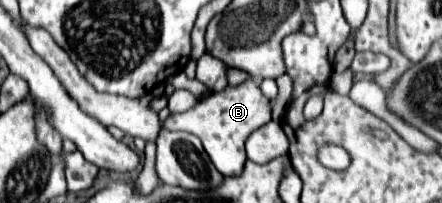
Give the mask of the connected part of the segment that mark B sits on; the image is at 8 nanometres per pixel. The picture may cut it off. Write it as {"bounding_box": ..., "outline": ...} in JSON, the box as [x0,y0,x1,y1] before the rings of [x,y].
{"bounding_box":[164,78,272,176],"outline":[[[248,78],[240,86],[228,86],[220,94],[210,94],[208,98],[200,100],[194,110],[182,114],[170,114],[164,120],[164,126],[168,130],[184,130],[196,134],[202,140],[202,146],[210,156],[212,164],[218,168],[218,172],[224,176],[238,176],[246,162],[246,150],[244,150],[246,138],[254,130],[268,124],[270,120],[272,120],[270,102],[262,98],[258,84],[252,78]]]}

